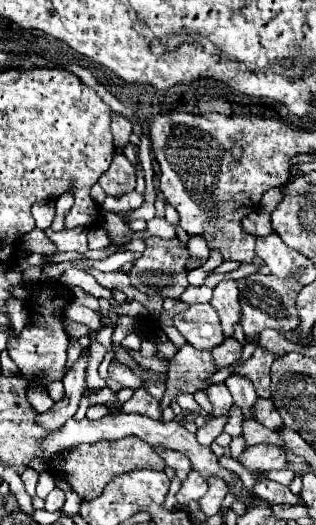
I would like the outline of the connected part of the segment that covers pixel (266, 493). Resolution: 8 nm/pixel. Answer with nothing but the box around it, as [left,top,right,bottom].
[253,481,299,505]

